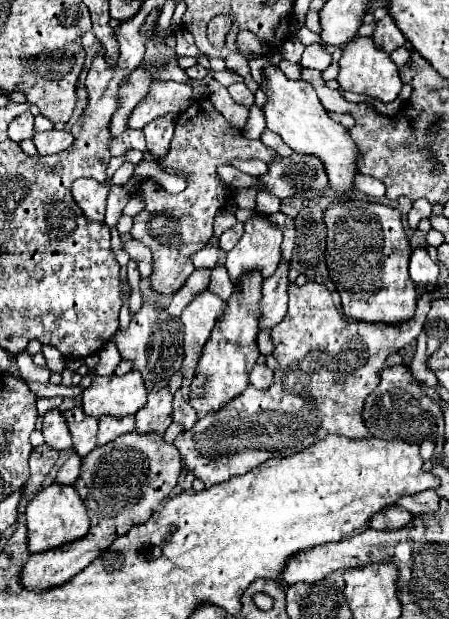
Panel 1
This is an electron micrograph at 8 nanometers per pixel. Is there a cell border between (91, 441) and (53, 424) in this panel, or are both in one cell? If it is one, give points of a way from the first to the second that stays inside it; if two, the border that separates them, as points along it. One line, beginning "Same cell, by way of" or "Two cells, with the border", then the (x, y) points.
Two cells, with the border (62, 413), (62, 417), (65, 418), (66, 425), (68, 426), (69, 432), (72, 436), (73, 452)

